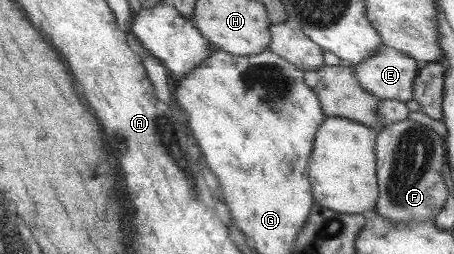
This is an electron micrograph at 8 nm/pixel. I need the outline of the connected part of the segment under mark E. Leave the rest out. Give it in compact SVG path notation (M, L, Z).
M381 44L375 55L351 66L363 89L376 95L379 99L406 103L414 98L414 81L421 65L418 60L413 59L410 55Z

